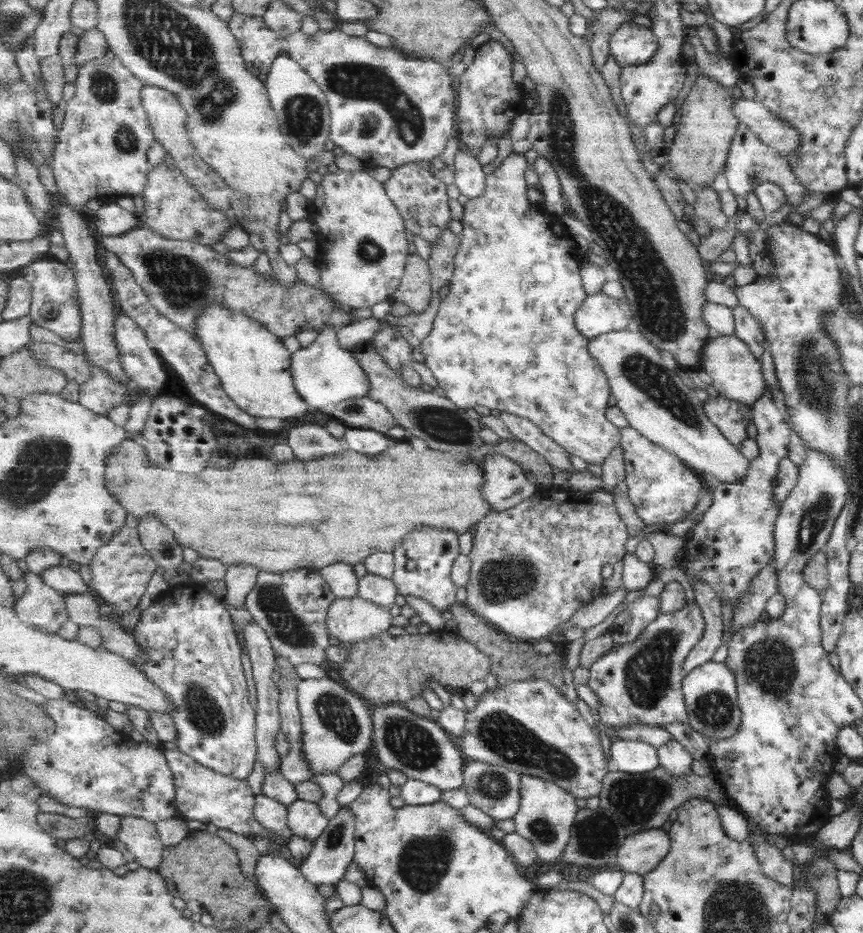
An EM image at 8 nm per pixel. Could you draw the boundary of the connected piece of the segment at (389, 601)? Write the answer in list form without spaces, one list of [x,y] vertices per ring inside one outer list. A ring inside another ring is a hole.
[[[367,572],[360,579],[358,594],[387,610],[395,604],[397,593],[397,585],[391,578]]]

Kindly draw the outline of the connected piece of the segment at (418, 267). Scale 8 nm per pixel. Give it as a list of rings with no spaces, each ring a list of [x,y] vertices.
[[[416,253],[409,257],[405,277],[392,300],[400,300],[411,307],[413,313],[421,314],[429,308],[432,291],[432,275],[428,262]]]

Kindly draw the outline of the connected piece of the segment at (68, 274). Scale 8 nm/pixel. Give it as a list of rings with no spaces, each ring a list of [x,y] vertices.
[[[56,259],[51,262],[49,260],[38,260],[29,264],[23,272],[23,278],[32,284],[32,307],[30,316],[35,324],[40,327],[51,330],[59,335],[63,341],[75,343],[82,341],[82,310],[80,305],[78,282],[75,280],[75,272],[70,264],[61,263]]]

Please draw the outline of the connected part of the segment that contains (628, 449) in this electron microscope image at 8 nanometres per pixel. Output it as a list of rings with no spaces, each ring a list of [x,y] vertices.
[[[629,425],[622,429],[620,446],[624,450],[626,466],[626,481],[633,504],[638,515],[646,524],[671,524],[678,522],[691,512],[697,498],[701,496],[703,484],[699,482],[699,475],[691,472],[685,462],[678,462],[679,458],[670,451],[659,446],[641,434],[635,427]]]

